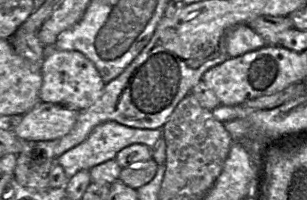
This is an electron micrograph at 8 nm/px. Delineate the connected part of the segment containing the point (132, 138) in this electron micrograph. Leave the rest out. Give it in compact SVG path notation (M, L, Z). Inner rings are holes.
M107 121L93 128L82 143L54 159L54 164L61 166L67 178L71 178L81 170L90 170L101 163L115 159L120 150L132 144L144 144L150 148L154 148L161 137L161 129L131 128L117 122Z

